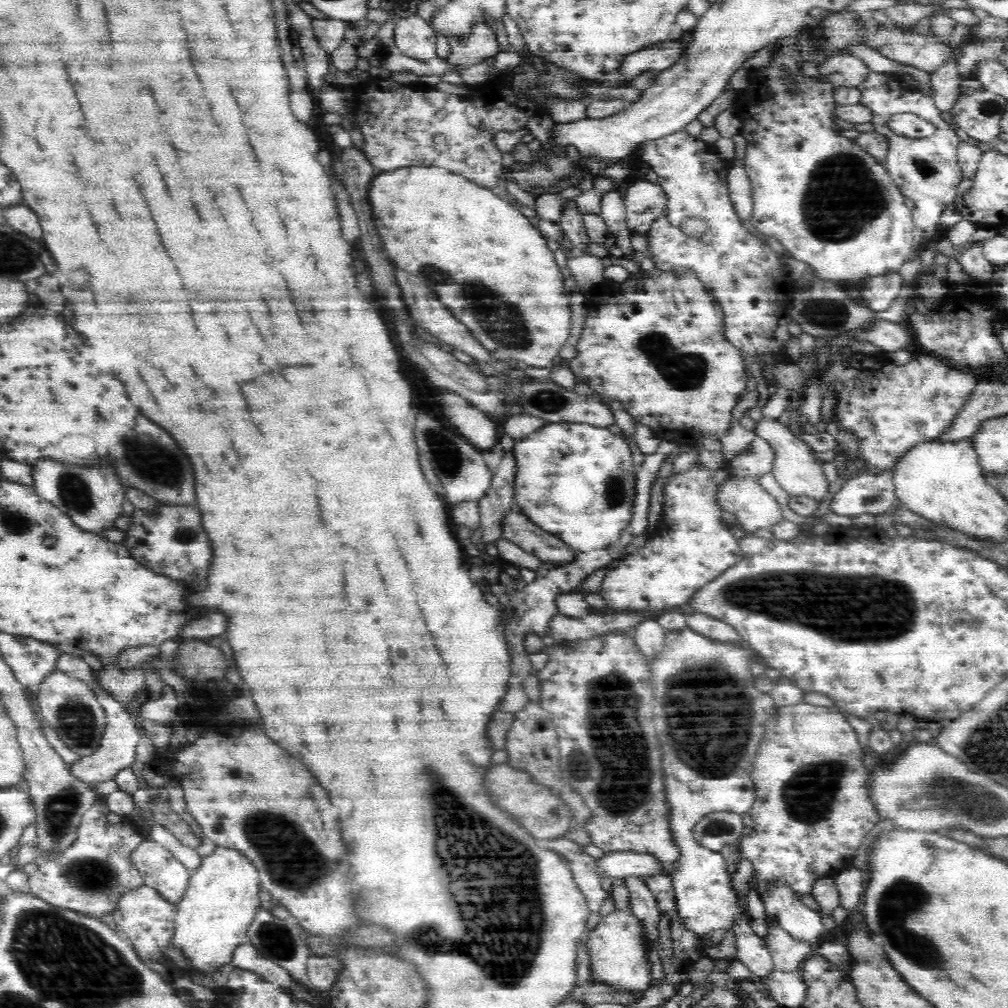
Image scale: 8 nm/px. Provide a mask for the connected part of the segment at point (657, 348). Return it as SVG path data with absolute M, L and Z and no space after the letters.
M652 266L650 270L640 270L640 271L650 271L650 274L646 276L646 286L644 288L636 288L634 292L622 292L622 294L617 293L615 294L611 299L603 298L597 299L593 302L593 304L589 307L588 310L588 316L586 316L586 322L584 322L584 330L582 330L582 334L580 338L578 338L578 342L576 342L576 356L568 362L570 365L569 367L574 371L574 374L576 375L576 378L578 381L586 382L592 389L594 394L604 397L606 399L609 399L610 397L617 398L621 403L623 403L623 408L628 412L628 414L631 414L631 416L635 416L635 418L639 418L640 422L644 424L644 426L648 426L649 428L652 428L654 430L654 434L656 434L656 438L661 438L662 441L672 441L673 443L676 443L678 445L687 444L687 446L697 446L698 441L702 440L702 438L710 438L710 440L722 440L724 437L728 436L732 430L734 430L734 410L733 408L736 408L738 406L738 403L740 402L740 394L748 388L748 379L751 373L752 365L747 361L746 356L744 353L739 349L736 348L735 344L732 344L726 337L725 337L725 331L726 331L726 312L724 312L724 309L722 309L722 305L720 305L720 302L716 297L714 297L714 294L710 292L710 290L706 289L704 287L704 282L700 280L700 277L698 276L698 273L689 266L680 266L680 267L671 267L671 268L658 268L657 266Z

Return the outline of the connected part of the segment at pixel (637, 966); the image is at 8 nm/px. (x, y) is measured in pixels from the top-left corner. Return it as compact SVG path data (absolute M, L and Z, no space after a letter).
M630 904L626 908L614 910L601 918L597 927L592 932L587 932L584 939L587 942L591 954L591 969L594 971L595 977L600 983L608 983L620 988L628 990L648 990L653 985L653 964L651 961L652 953L654 953L654 942L649 934L649 928L643 924L643 920L634 914Z

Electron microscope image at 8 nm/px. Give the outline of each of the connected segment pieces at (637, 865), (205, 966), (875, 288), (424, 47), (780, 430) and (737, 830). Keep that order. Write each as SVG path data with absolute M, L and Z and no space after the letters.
M634 850L607 851L597 864L600 876L606 884L615 878L624 879L630 874L651 877L659 874L672 876L681 867L679 858L662 860L649 852Z
M217 848L209 857L204 857L200 866L192 870L192 876L188 880L188 886L184 890L184 896L175 904L175 914L173 919L172 938L170 945L176 946L186 960L190 962L187 972L196 971L212 978L215 972L233 964L233 956L236 948L246 937L246 930L253 922L255 911L260 906L258 897L259 874L254 865L238 852L228 848Z
M898 272L866 279L862 287L862 296L866 300L866 308L872 312L883 312L892 306L892 302L900 296L902 276Z
M417 14L400 18L393 30L394 44L406 56L426 62L436 56L436 34Z
M757 417L756 434L768 442L772 453L774 453L770 475L776 481L778 487L784 489L784 492L791 497L808 496L816 502L820 502L828 496L830 482L824 474L824 468L822 467L824 461L814 456L816 449L800 440L800 438L793 436L788 426L770 418Z
M710 810L694 826L693 838L705 849L720 851L741 839L744 834L742 814Z

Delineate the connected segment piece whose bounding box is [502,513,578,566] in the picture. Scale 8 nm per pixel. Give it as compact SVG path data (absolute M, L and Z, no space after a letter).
M510 513L503 522L503 536L519 544L544 563L556 566L576 560L578 550L559 536L546 532L522 513Z

